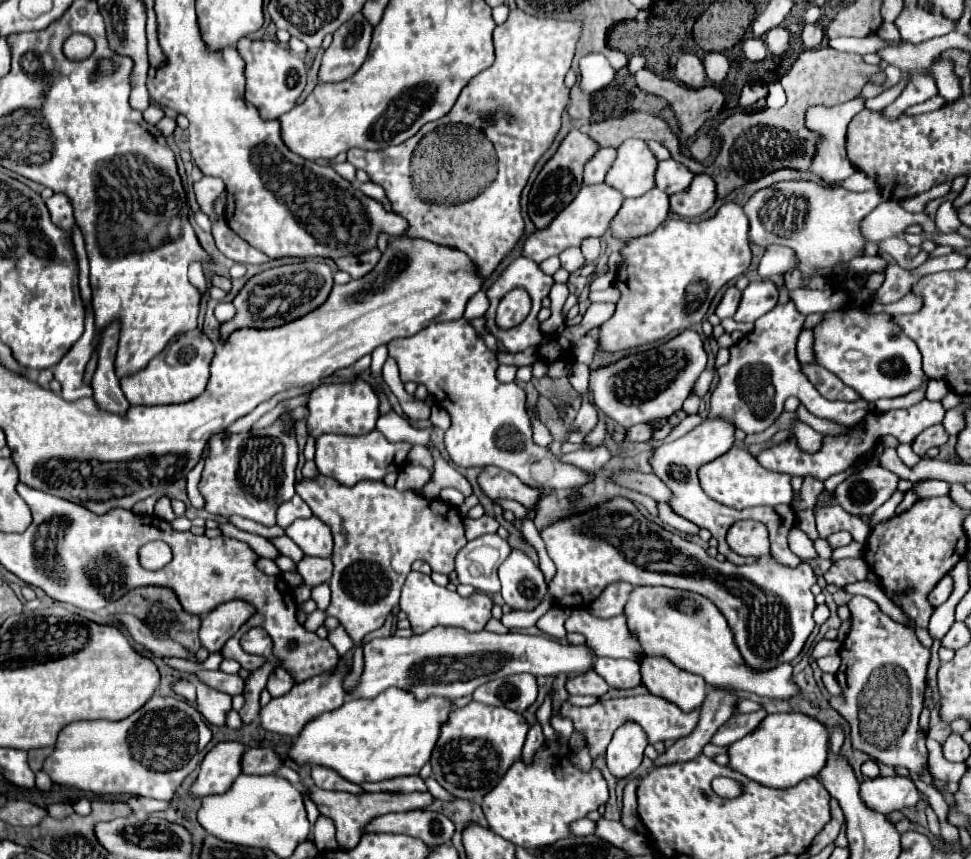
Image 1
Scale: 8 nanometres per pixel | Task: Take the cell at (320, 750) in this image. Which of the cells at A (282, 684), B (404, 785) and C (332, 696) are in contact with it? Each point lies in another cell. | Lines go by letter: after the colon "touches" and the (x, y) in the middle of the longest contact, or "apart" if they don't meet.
A: apart
B: touches (390, 778)
C: touches (317, 717)

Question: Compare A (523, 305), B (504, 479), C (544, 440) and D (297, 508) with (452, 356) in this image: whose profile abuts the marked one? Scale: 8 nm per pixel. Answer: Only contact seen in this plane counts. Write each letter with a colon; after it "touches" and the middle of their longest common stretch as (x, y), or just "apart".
A: apart
B: touches (506, 471)
C: touches (532, 437)
D: apart

